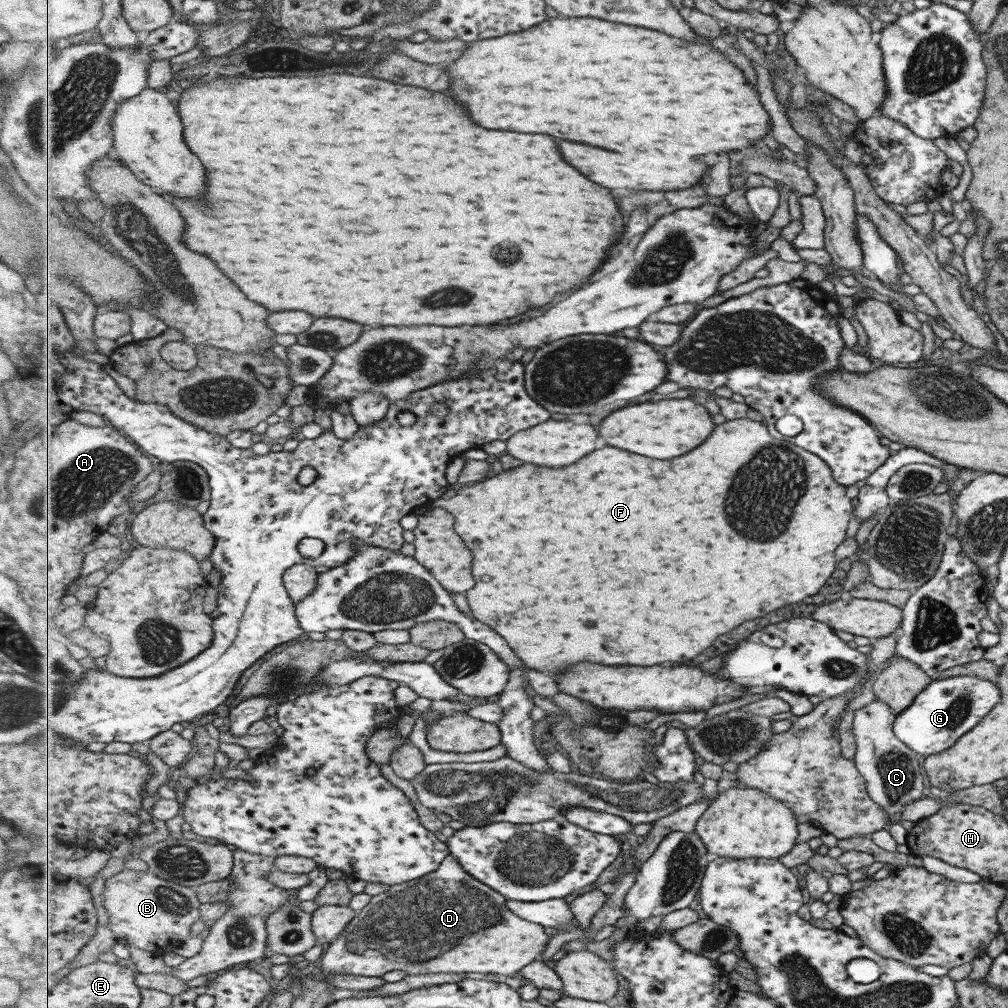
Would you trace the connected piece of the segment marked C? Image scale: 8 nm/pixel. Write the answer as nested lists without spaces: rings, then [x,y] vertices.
[[[881,699],[871,700],[852,715],[856,744],[856,755],[852,760],[864,778],[869,798],[885,812],[887,818],[926,795],[923,772],[917,762],[919,755],[895,738],[891,730],[893,719],[892,710]]]

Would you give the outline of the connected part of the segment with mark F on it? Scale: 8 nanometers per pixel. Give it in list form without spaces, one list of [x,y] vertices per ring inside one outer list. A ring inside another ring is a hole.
[[[738,418],[737,420],[726,420],[724,423],[719,424],[715,430],[713,430],[713,436],[709,440],[705,440],[705,444],[701,444],[701,448],[695,448],[693,452],[677,458],[677,460],[651,460],[651,458],[645,458],[645,456],[637,456],[633,452],[627,452],[627,450],[619,450],[619,448],[613,448],[613,446],[607,446],[603,450],[597,450],[593,452],[593,456],[585,456],[585,460],[569,466],[569,468],[541,468],[541,466],[533,466],[533,464],[525,464],[525,466],[519,466],[519,468],[513,468],[509,472],[503,472],[503,474],[495,475],[495,478],[485,479],[485,482],[479,481],[479,484],[472,486],[463,487],[460,483],[451,485],[452,488],[456,489],[456,495],[449,499],[438,499],[433,504],[439,507],[445,507],[449,512],[453,513],[456,517],[456,530],[457,534],[469,544],[473,556],[475,556],[475,566],[473,566],[473,576],[477,580],[477,586],[473,588],[473,592],[467,591],[465,596],[467,598],[471,612],[475,614],[477,620],[489,624],[495,632],[499,632],[501,636],[505,636],[505,640],[511,644],[511,648],[519,654],[519,658],[525,660],[527,667],[538,670],[539,672],[553,672],[557,674],[559,670],[567,668],[567,666],[573,666],[577,662],[597,662],[597,664],[607,664],[607,666],[623,666],[623,664],[663,664],[663,662],[683,662],[683,660],[691,660],[695,656],[699,656],[703,650],[707,650],[709,646],[713,646],[713,642],[721,636],[721,634],[727,634],[731,632],[733,628],[741,626],[743,622],[749,620],[755,620],[755,618],[761,618],[761,616],[767,616],[769,612],[773,610],[779,610],[787,604],[795,604],[795,602],[801,602],[805,600],[805,596],[811,596],[816,594],[821,587],[824,586],[825,582],[831,581],[833,570],[835,570],[835,558],[833,558],[833,552],[836,552],[835,546],[840,546],[845,540],[845,526],[849,522],[849,516],[851,516],[851,502],[849,498],[845,496],[845,485],[841,485],[832,476],[832,469],[822,461],[820,457],[815,456],[813,453],[807,452],[804,448],[797,446],[793,441],[784,441],[783,439],[775,438],[768,425],[764,422],[750,420],[749,418]],[[687,600],[697,600],[697,604],[705,604],[707,606],[681,606],[681,604],[691,604]],[[679,616],[685,616],[689,622],[669,622],[669,620],[681,620]]]

